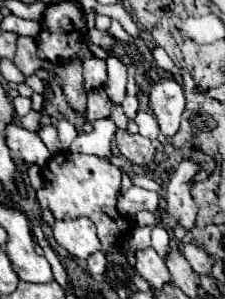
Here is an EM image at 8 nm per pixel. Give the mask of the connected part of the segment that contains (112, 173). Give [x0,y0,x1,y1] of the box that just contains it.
[36,154,132,252]

